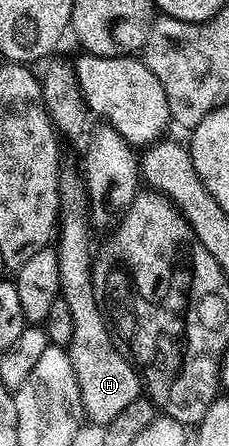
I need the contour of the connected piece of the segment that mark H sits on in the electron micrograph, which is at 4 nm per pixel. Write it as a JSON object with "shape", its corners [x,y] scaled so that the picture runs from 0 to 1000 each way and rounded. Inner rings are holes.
{"shape":[[[271,370],[258,381],[258,522],[240,534],[240,558],[266,639],[258,666],[293,673],[314,711],[319,738],[293,783],[345,861],[367,935],[384,944],[393,937],[428,960],[454,960],[555,906],[620,890],[624,868],[611,839],[511,783],[441,704],[432,661],[406,643],[415,552],[389,545],[389,475],[397,460],[367,397],[310,374]]]}

